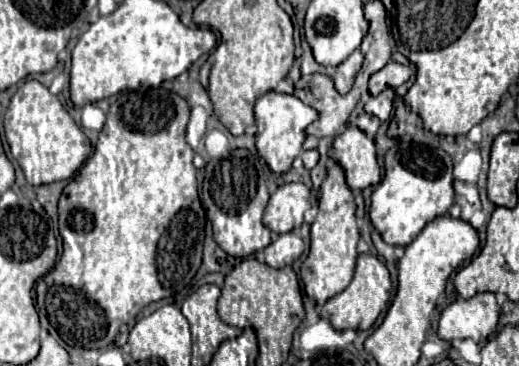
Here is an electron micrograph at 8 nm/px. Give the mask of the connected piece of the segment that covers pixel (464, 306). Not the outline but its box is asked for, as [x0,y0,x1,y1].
[439,292,499,342]

